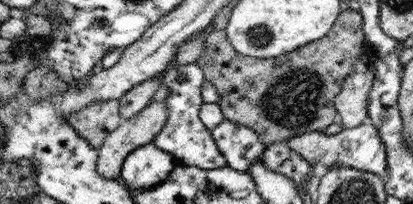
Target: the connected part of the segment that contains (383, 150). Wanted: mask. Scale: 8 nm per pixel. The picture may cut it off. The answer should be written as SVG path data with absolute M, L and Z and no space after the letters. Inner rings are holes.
M365 123L359 127L342 130L341 133L330 136L322 132L296 135L284 140L283 143L292 151L298 153L304 160L314 162L314 164L324 164L326 168L336 165L352 167L382 177L387 168L387 148L383 143L382 136L378 133L378 129L374 125Z

